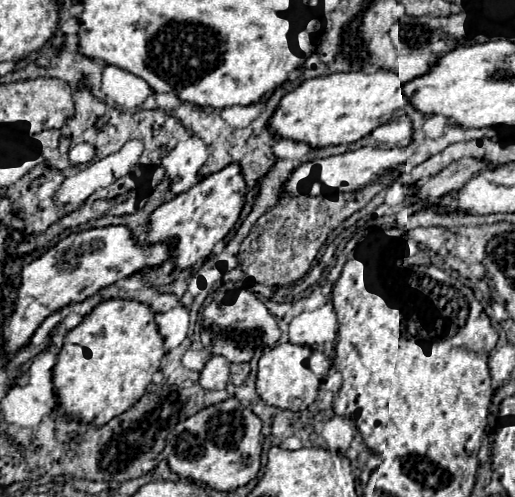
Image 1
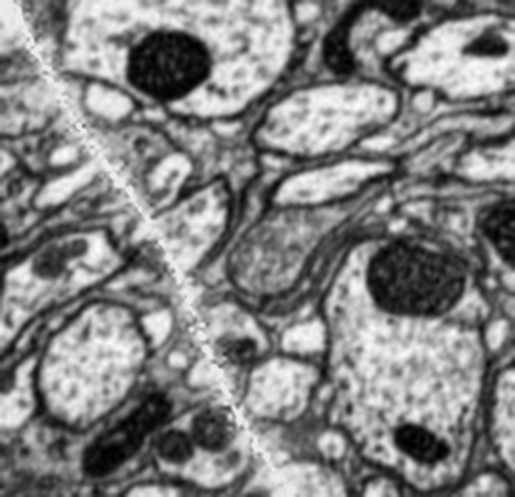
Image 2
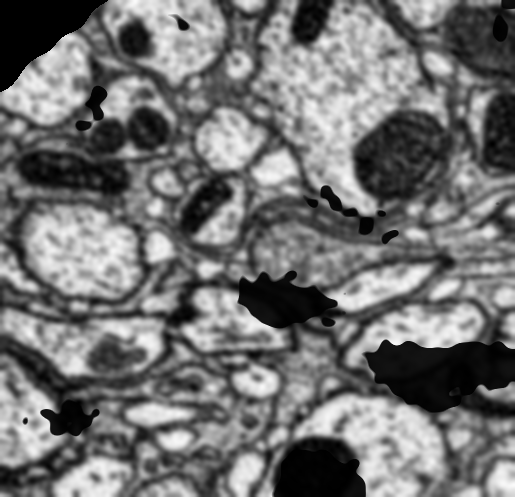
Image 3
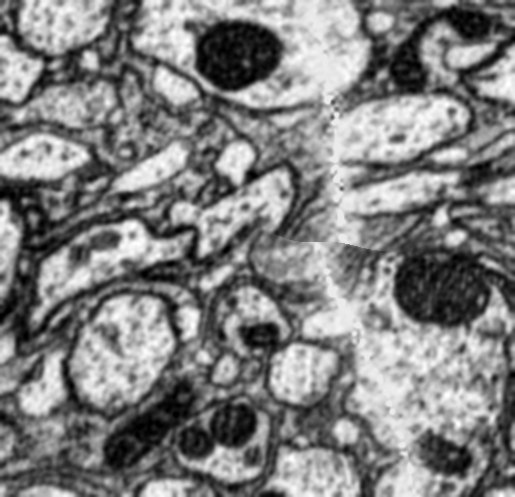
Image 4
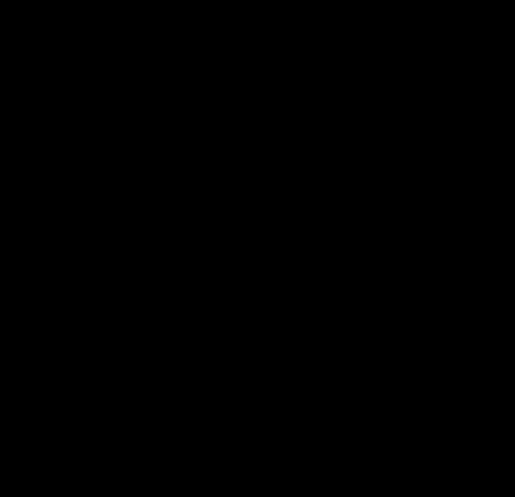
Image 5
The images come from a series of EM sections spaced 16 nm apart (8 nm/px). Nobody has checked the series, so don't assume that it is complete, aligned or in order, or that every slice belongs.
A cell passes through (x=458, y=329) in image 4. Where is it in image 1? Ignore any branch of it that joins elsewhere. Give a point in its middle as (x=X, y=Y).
(x=410, y=379)

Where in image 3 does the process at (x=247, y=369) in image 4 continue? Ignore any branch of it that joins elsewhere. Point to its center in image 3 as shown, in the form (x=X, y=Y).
(x=188, y=171)

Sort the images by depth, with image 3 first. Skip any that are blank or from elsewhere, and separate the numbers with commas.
3, 2, 1, 4

